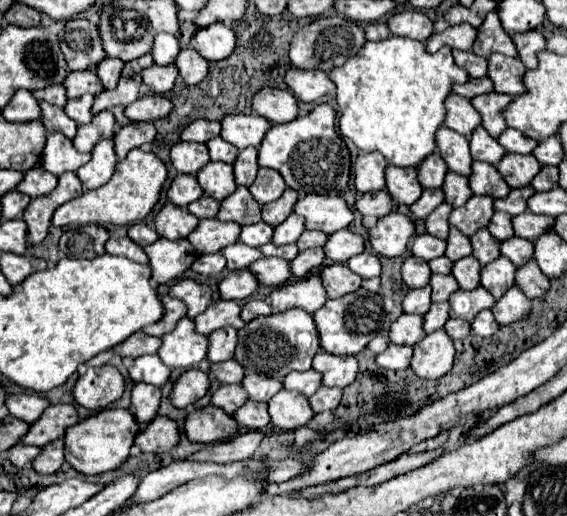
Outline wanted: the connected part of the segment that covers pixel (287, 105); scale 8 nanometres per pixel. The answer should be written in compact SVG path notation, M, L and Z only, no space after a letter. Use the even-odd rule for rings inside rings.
M266 88L264 92L254 96L252 108L260 116L268 118L272 124L292 122L298 116L298 102L296 102L294 94L288 92L288 90Z

